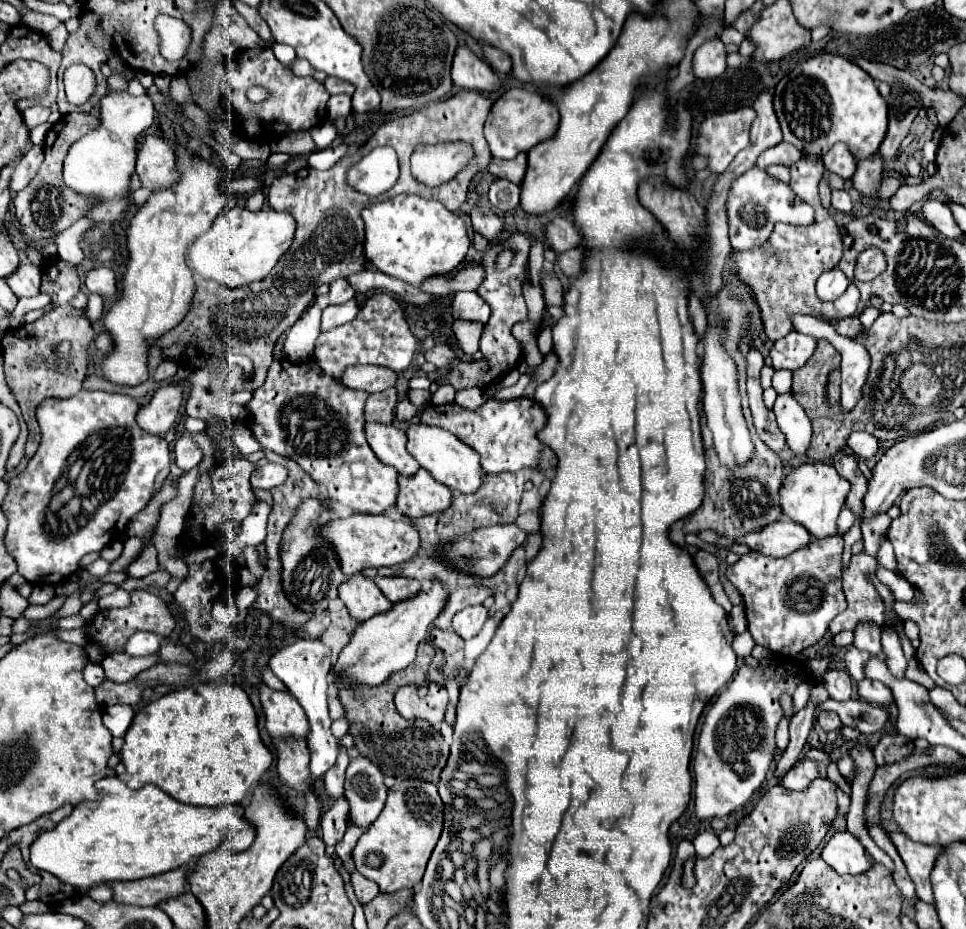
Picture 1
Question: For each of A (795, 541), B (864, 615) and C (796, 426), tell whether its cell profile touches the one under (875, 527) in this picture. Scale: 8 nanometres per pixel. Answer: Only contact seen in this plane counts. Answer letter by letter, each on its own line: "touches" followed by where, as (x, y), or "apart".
A: apart
B: touches (868, 554)
C: apart

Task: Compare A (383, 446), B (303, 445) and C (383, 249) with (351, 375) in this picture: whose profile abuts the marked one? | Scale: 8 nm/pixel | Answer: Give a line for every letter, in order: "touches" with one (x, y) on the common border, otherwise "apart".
A: apart
B: touches (354, 388)
C: apart

